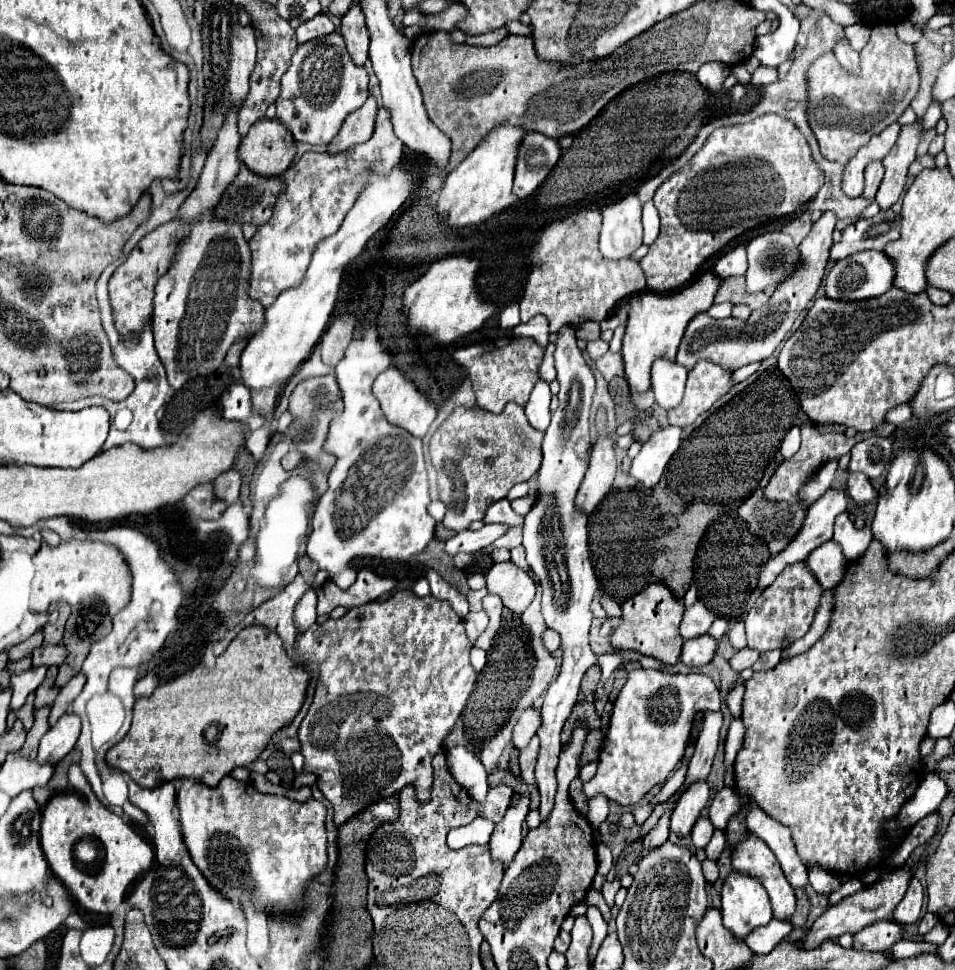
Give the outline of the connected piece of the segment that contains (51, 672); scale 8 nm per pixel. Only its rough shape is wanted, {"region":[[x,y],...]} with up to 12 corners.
{"region":[[58,667],[48,669],[44,683],[36,691],[36,709],[54,703]]}

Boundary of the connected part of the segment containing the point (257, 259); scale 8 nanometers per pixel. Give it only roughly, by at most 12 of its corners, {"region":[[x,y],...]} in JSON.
{"region":[[390,115],[336,155],[304,153],[250,239],[250,297],[296,287],[370,175],[402,159]]}

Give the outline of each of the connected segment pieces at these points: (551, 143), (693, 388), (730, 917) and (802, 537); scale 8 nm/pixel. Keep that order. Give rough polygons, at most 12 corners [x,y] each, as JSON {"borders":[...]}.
{"borders":[[[528,133],[518,147],[514,195],[526,199],[560,157],[558,141]],[[700,361],[668,423],[690,425],[730,389],[730,373]],[[732,871],[722,887],[722,919],[736,941],[768,925],[766,889]],[[828,489],[808,507],[794,541],[760,571],[768,587],[790,563],[802,561],[832,539],[846,511],[846,493]]]}

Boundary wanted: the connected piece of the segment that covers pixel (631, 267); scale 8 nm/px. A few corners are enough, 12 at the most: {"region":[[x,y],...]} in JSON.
{"region":[[598,211],[546,227],[526,255],[522,323],[600,323],[646,289],[600,255]]}

